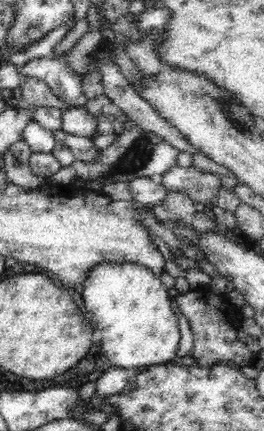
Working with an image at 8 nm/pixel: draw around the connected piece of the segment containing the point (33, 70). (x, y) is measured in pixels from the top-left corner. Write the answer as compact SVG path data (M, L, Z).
M31 59L20 68L20 72L23 76L41 79L47 83L51 92L71 107L82 107L87 103L81 74L77 74L60 59Z

